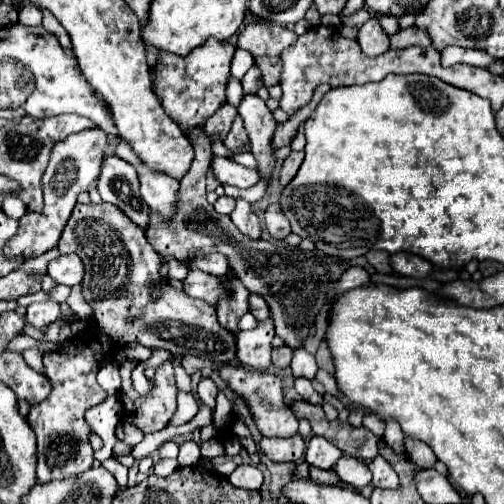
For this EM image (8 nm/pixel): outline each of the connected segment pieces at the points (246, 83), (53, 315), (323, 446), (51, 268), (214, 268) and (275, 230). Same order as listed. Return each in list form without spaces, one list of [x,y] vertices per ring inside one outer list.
[[[253,65],[245,73],[245,77],[241,79],[241,83],[243,83],[243,91],[245,93],[257,93],[257,89],[261,87],[261,69],[257,69],[257,65]]]
[[[45,301],[45,303],[33,303],[27,307],[25,313],[25,321],[29,325],[33,325],[35,329],[43,329],[45,325],[49,325],[51,321],[55,321],[59,317],[59,303],[55,301]]]
[[[313,435],[309,441],[309,447],[305,451],[305,461],[319,469],[331,469],[339,461],[341,455],[343,453],[333,443],[329,443],[325,437]]]
[[[75,253],[59,255],[57,259],[49,261],[47,275],[53,277],[61,285],[73,287],[73,285],[81,283],[81,279],[83,279],[83,263]]]
[[[211,253],[207,257],[195,257],[195,259],[189,259],[189,261],[183,261],[189,269],[201,269],[205,273],[211,273],[211,275],[225,275],[229,273],[229,259],[221,253]]]
[[[277,203],[275,205],[269,205],[265,209],[265,215],[263,217],[265,217],[265,227],[267,227],[267,231],[269,231],[269,235],[273,239],[283,241],[291,233],[289,221],[287,221],[287,217],[283,215],[283,211],[281,211],[281,207]]]

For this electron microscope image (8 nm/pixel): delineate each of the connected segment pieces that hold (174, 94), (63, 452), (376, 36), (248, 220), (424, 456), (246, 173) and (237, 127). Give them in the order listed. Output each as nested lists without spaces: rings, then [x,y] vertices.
[[[209,39],[201,49],[185,57],[173,53],[159,53],[157,65],[153,67],[153,93],[159,97],[163,111],[181,127],[181,131],[203,125],[223,103],[225,103],[225,85],[229,79],[229,65],[233,59],[235,47],[229,41]]]
[[[89,327],[83,335],[71,337],[63,343],[63,351],[69,353],[45,353],[43,365],[45,375],[53,385],[49,397],[29,411],[29,425],[37,435],[37,481],[49,483],[55,479],[73,477],[93,467],[93,449],[89,445],[89,425],[83,419],[85,409],[101,403],[101,387],[97,385],[97,371],[103,355],[113,349],[111,341],[97,327]]]
[[[375,15],[359,29],[357,43],[367,57],[377,57],[389,49],[389,35],[381,29]]]
[[[239,199],[239,201],[237,201],[237,207],[235,207],[233,213],[231,213],[231,219],[233,219],[235,227],[237,227],[241,233],[245,233],[247,237],[257,239],[257,237],[261,235],[261,223],[259,223],[259,219],[257,219],[257,215],[253,213],[253,209],[251,209],[249,203],[245,203],[245,201]]]
[[[405,437],[405,449],[407,449],[407,455],[409,455],[411,463],[415,463],[421,469],[431,469],[437,463],[435,453],[419,439]]]
[[[213,155],[211,157],[211,171],[215,179],[221,185],[233,185],[233,187],[251,187],[259,181],[259,173],[253,169],[247,169],[233,159]]]
[[[239,115],[233,119],[231,131],[227,133],[223,143],[225,143],[227,149],[239,149],[239,147],[243,147],[247,143],[247,133],[245,133],[245,127],[243,127],[243,121],[241,121]]]

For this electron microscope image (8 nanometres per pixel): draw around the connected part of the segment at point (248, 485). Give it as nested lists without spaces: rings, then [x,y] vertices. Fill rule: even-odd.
[[[239,465],[231,475],[227,475],[227,481],[241,489],[259,489],[263,473],[255,465]]]

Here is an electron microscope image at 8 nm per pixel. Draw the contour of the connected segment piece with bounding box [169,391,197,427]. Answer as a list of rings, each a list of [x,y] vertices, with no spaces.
[[[183,391],[179,393],[177,411],[181,413],[181,417],[173,417],[173,421],[169,421],[169,425],[173,425],[173,427],[189,423],[197,415],[197,401],[195,401],[193,393],[183,393]]]

